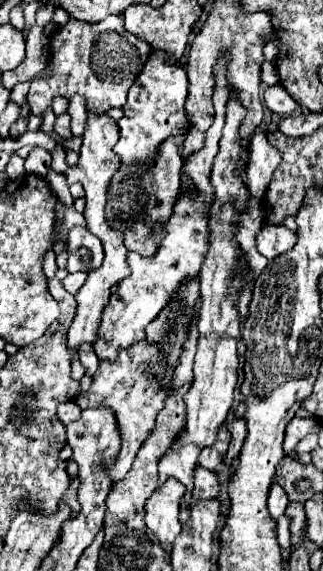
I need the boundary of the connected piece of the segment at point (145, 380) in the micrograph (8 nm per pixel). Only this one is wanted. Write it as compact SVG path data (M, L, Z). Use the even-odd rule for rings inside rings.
M141 339L133 343L131 347L117 351L115 361L109 361L109 359L101 361L97 373L93 375L91 389L79 399L75 399L81 409L111 407L117 413L117 421L121 429L121 449L115 467L109 471L113 473L111 477L113 481L123 479L123 475L129 471L129 467L133 465L133 459L145 441L147 431L155 427L155 417L165 405L165 395L169 393L169 387L165 387L165 391L157 387L157 383L161 383L161 371L165 371L165 367L161 367L161 363L165 363L165 357L167 355L161 355L159 347L149 347L149 343Z

